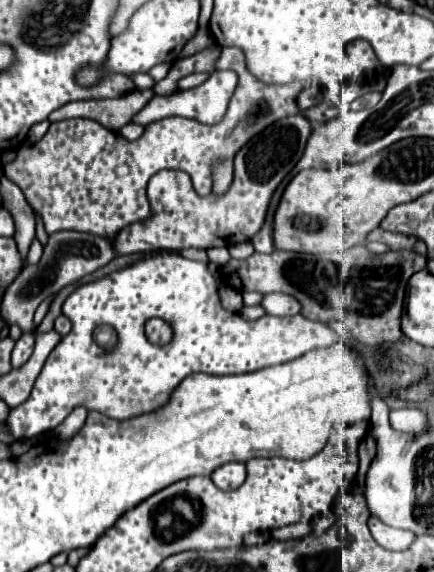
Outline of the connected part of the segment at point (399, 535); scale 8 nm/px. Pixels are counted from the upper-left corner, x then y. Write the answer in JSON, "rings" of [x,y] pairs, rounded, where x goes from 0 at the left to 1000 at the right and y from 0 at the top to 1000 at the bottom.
{"rings":[[[853,900],[853,907],[848,907],[848,921],[853,921],[862,942],[866,942],[880,956],[903,960],[903,963],[931,963],[931,960],[940,960],[945,949],[954,946],[954,932],[949,932],[949,928],[894,921],[894,918],[876,914],[876,907],[866,907],[862,900]]]}

